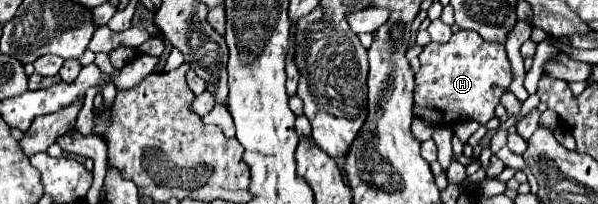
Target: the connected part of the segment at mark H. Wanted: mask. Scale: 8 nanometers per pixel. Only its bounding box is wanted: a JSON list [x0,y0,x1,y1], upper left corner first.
[413,29,513,125]

